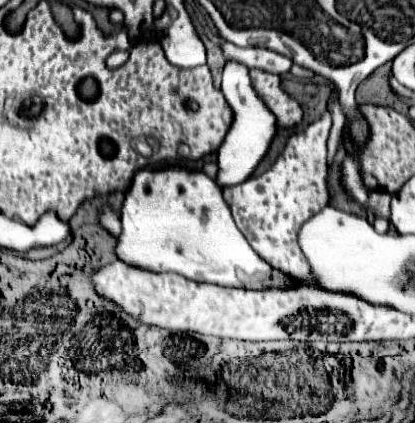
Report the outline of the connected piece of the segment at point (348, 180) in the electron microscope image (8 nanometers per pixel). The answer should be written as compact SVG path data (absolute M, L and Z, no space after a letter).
M347 154L347 158L345 158L345 162L343 162L343 178L341 178L341 182L343 182L343 186L345 186L345 190L363 206L365 202L367 202L367 198L369 198L369 194L371 194L371 190L365 190L365 186L361 184L361 174L359 174L359 166L357 166L357 162L353 160L353 156L349 156Z

